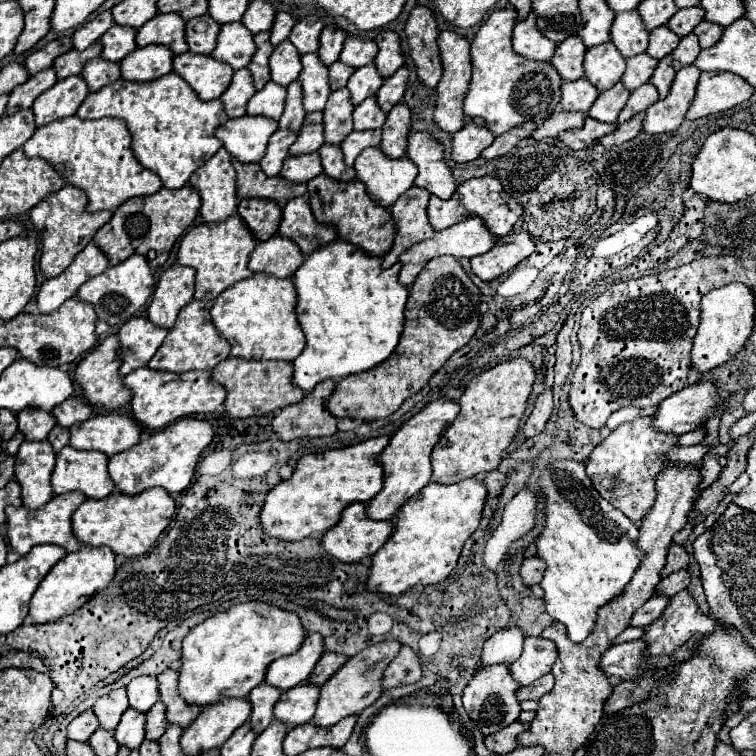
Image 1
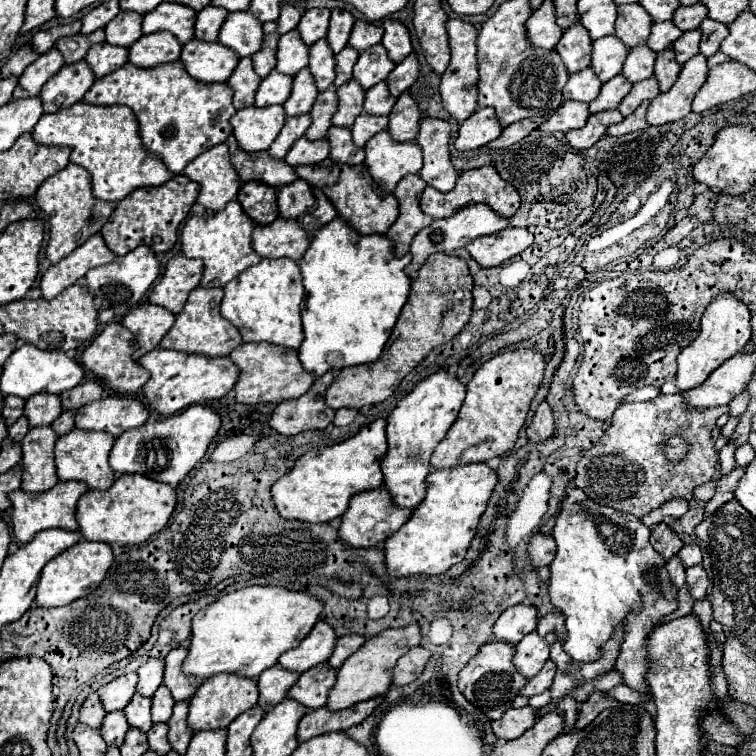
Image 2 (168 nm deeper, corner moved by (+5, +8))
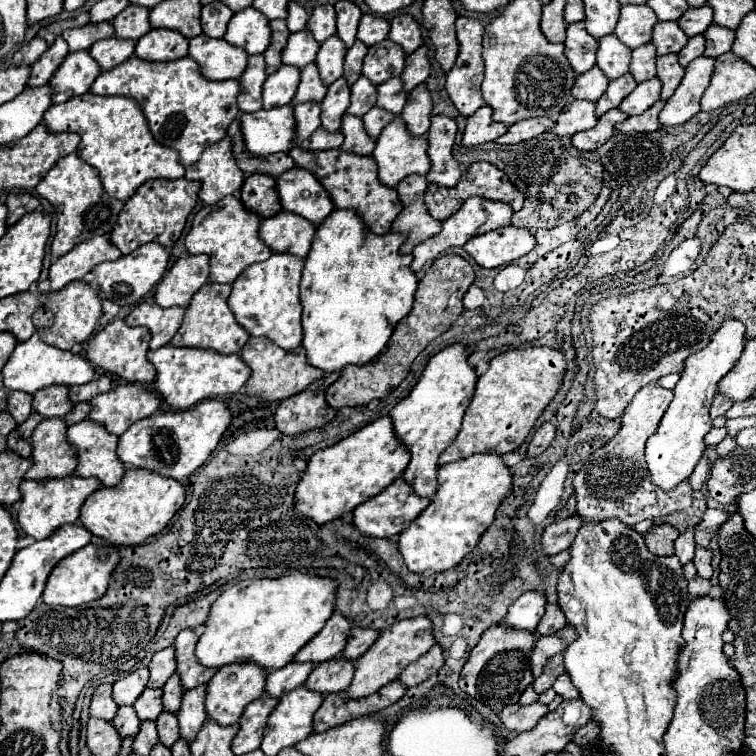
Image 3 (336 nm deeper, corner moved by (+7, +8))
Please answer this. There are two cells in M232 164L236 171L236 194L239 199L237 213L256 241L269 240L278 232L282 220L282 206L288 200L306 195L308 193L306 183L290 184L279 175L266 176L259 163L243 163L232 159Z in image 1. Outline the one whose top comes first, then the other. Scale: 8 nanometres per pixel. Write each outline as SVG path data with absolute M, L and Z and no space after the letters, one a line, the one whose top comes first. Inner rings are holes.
M232 159L236 171L238 199L263 198L284 206L288 200L308 193L306 183L290 184L280 176L266 176L259 163L243 163Z
M263 198L240 199L237 213L256 241L269 240L277 234L282 220L282 206Z

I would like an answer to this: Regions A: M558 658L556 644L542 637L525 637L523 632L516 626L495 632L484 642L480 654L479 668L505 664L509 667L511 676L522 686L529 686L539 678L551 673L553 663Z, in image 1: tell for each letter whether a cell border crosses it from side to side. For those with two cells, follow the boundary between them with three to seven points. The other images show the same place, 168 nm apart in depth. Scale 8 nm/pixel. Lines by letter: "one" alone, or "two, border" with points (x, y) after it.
A: two, border (525, 637), (520, 655), (508, 666)

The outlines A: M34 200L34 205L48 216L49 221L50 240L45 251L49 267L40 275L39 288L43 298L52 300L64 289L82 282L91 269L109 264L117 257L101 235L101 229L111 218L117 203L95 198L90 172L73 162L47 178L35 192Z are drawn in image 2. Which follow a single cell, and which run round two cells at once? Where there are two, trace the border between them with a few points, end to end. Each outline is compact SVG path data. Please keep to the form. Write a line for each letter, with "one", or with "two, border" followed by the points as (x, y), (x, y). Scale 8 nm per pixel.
A: two, border (100, 233), (88, 237), (67, 255), (55, 263), (49, 264)

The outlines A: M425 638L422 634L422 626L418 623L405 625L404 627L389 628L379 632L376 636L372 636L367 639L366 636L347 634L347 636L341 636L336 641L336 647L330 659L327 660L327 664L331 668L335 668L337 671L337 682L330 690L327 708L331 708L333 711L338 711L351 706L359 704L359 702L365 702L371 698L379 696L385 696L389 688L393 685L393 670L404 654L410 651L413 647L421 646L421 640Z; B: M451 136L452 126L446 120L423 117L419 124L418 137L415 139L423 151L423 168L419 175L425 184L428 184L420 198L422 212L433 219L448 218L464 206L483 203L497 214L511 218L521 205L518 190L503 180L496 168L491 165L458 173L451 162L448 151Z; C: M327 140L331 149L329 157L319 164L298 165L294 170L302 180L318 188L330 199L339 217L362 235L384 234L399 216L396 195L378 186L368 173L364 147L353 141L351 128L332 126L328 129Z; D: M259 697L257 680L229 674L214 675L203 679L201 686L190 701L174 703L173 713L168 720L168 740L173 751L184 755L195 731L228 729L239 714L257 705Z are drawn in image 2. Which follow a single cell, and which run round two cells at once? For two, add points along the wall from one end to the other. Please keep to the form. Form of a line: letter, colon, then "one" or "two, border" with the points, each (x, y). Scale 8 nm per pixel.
A: two, border (367, 639), (352, 654), (338, 670)
B: two, border (459, 173), (455, 185), (447, 192), (440, 191), (432, 185), (428, 186)
C: two, border (329, 156), (337, 162), (362, 164)
D: two, border (189, 701), (186, 721), (194, 731)

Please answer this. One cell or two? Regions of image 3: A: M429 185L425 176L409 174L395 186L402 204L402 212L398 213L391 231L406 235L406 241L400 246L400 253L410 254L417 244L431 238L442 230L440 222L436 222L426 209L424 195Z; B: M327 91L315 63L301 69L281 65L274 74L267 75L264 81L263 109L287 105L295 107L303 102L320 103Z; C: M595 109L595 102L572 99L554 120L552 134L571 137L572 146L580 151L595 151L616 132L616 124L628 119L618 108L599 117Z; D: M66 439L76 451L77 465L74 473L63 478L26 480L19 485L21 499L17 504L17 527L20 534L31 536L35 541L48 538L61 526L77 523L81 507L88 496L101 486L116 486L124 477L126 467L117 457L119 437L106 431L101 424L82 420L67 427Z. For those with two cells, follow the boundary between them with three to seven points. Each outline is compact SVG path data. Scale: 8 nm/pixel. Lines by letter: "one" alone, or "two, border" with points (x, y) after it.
A: one
B: two, border (300, 69), (300, 79), (297, 88), (288, 102), (289, 104)
C: two, border (597, 117), (594, 125), (574, 133), (571, 137)
D: two, border (74, 473), (81, 477), (93, 476), (101, 485)

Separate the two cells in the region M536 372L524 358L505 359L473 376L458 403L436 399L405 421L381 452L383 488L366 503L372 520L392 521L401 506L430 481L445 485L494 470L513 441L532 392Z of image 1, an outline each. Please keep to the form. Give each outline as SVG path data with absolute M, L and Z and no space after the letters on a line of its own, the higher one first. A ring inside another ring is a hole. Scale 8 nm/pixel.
M524 358L505 359L473 376L459 398L457 418L431 452L431 481L445 485L494 470L513 441L532 392L536 372Z
M436 399L427 404L423 411L405 421L398 432L390 437L390 442L381 452L384 471L383 488L373 499L366 503L366 513L372 520L392 521L401 506L414 497L431 481L431 452L443 437L445 429L459 414L459 404L447 399Z

